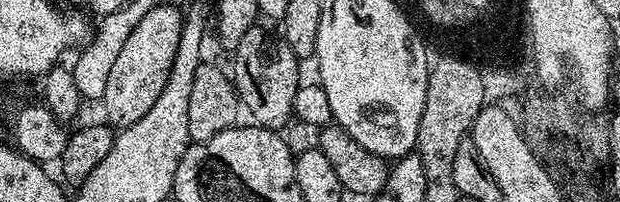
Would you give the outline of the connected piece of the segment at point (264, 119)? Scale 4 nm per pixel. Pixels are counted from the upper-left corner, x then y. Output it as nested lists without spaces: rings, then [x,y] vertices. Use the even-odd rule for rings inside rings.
[[[251,27],[242,41],[238,41],[234,52],[236,75],[234,82],[236,94],[240,97],[243,110],[252,114],[253,124],[266,127],[269,131],[279,132],[288,122],[293,122],[294,97],[302,82],[300,76],[301,60],[279,38],[271,39],[262,29]]]

